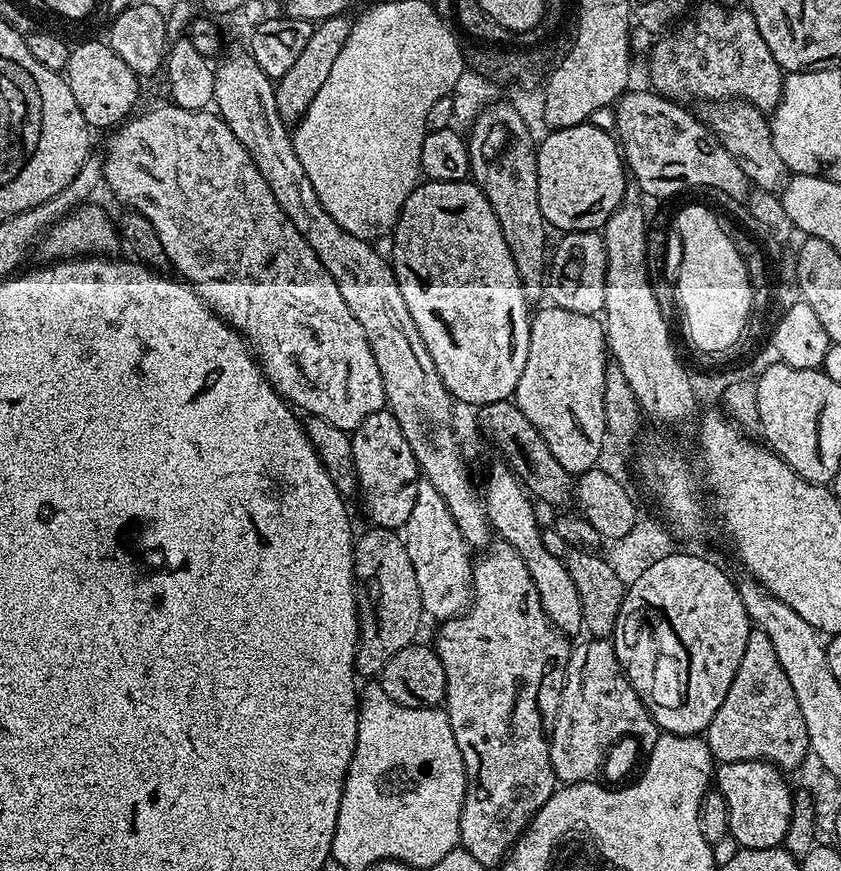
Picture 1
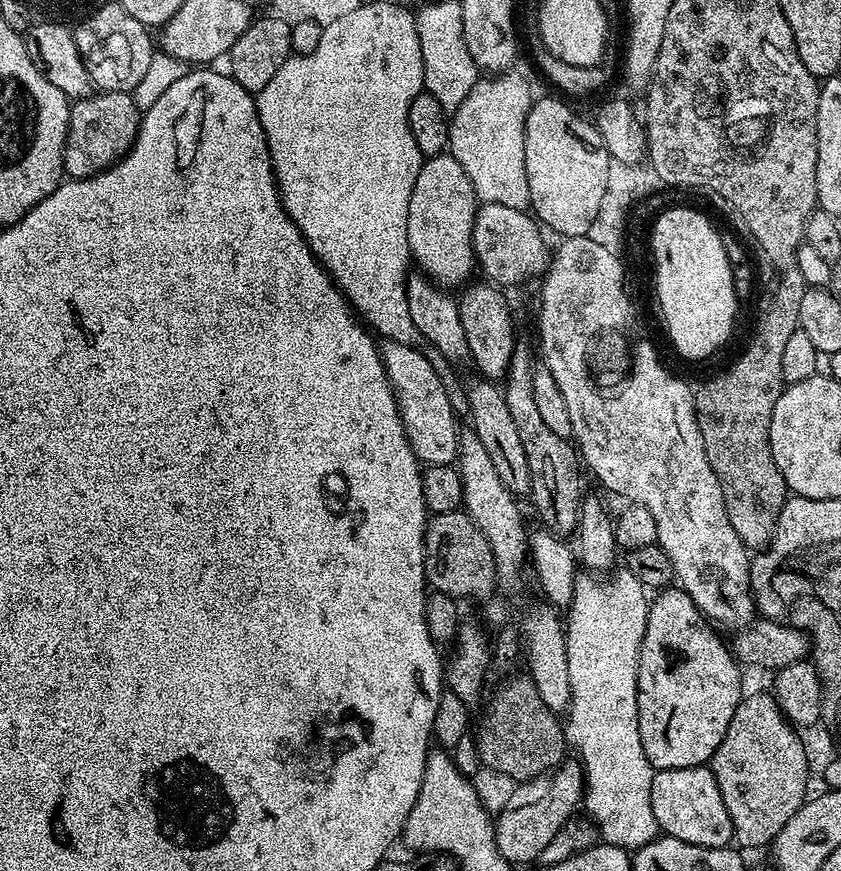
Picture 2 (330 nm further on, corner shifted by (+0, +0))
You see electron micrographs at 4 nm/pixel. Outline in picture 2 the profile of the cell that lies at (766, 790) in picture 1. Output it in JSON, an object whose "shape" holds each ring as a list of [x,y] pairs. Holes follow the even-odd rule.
{"shape":[[[711,767],[659,769],[650,786],[650,806],[665,836],[682,838],[682,842],[707,848],[727,848],[733,843],[730,814],[726,802],[722,802]]]}

